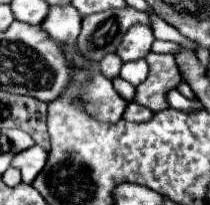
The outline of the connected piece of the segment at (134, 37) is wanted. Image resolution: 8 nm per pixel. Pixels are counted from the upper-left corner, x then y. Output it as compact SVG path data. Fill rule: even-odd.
M134 25L126 35L124 41L118 47L118 57L128 63L128 61L138 61L144 59L152 51L152 29L144 25Z

